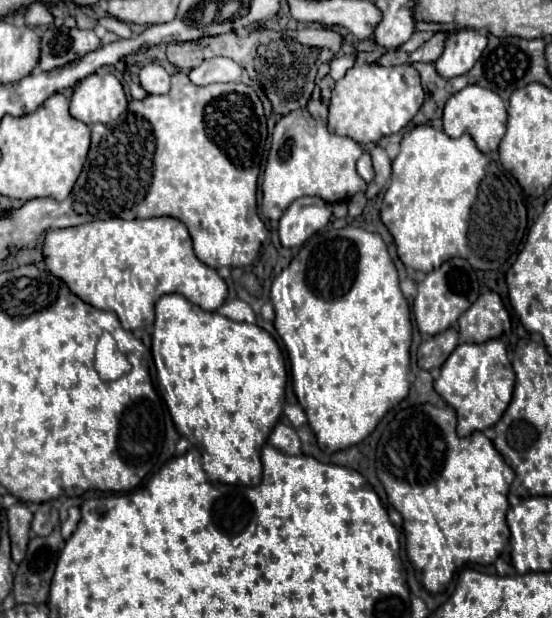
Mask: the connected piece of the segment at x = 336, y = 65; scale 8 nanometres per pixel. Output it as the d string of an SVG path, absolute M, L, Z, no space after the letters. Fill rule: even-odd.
M352 54L352 56L340 56L340 58L332 60L329 64L330 76L332 76L334 80L340 80L340 78L346 74L346 70L356 62L354 56L356 56L356 54Z

